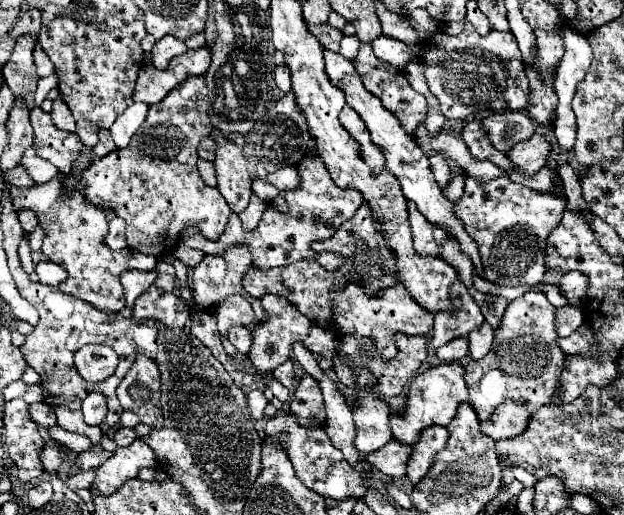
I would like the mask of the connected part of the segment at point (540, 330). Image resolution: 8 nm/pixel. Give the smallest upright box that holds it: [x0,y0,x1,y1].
[465,291,565,419]

